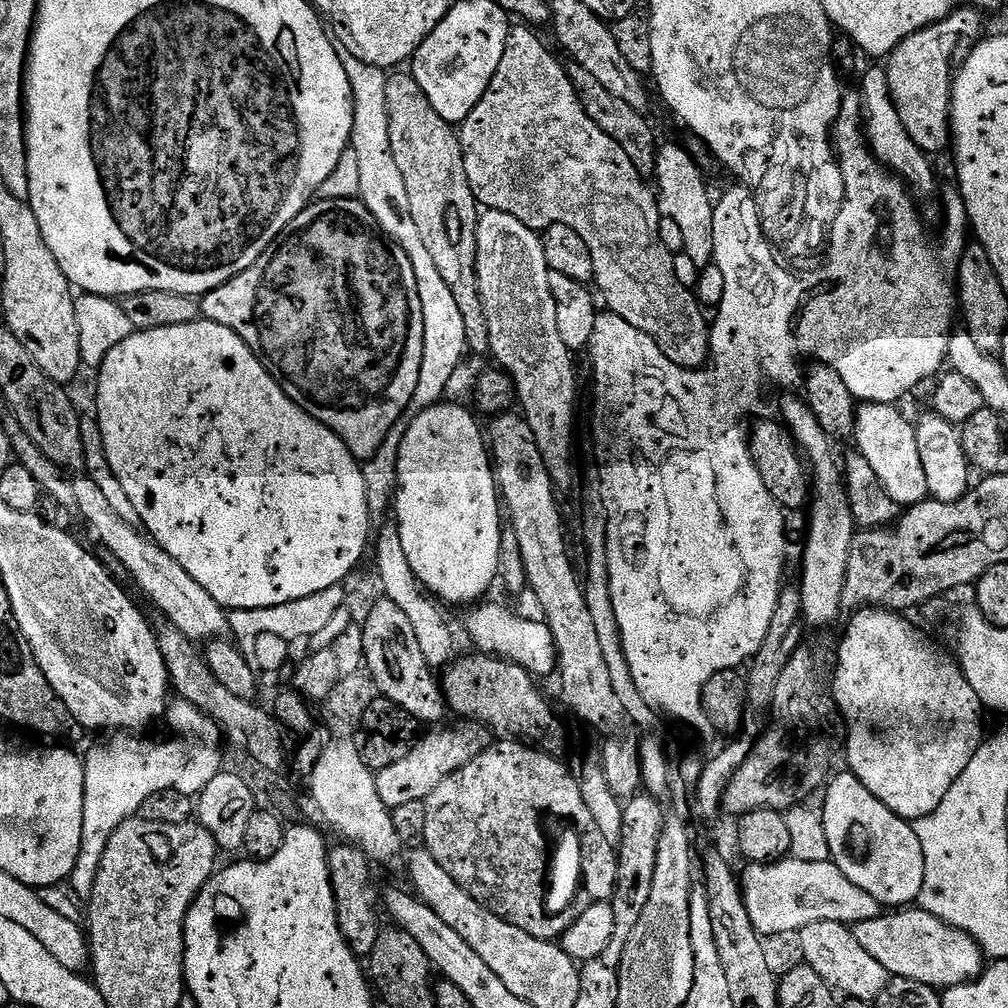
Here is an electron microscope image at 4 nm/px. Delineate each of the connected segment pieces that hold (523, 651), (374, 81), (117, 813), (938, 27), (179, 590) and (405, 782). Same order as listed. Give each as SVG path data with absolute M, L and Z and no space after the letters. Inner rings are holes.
M482 602L475 605L466 618L466 630L477 651L497 655L522 666L533 677L552 675L557 671L556 643L553 632L545 621L528 620L500 604Z
M340 52L340 61L346 70L346 78L350 78L352 91L352 109L354 110L354 126L350 147L358 154L359 199L374 214L376 223L385 237L396 241L410 258L414 266L414 274L418 282L418 298L422 302L422 322L424 323L424 349L422 350L422 374L418 374L418 390L414 390L414 398L407 410L409 417L417 416L431 404L441 403L445 399L444 391L452 380L452 375L460 368L466 357L466 325L462 323L462 313L454 302L454 294L450 294L450 286L446 286L442 274L438 274L438 266L434 266L434 258L430 258L426 245L418 234L418 226L414 226L414 214L410 214L410 197L406 195L406 182L402 179L402 170L398 170L398 162L394 162L394 154L390 148L390 114L386 108L386 82L389 73L378 66L364 64L349 52Z
M135 735L125 736L128 736L125 740L112 740L94 749L84 760L82 846L78 850L78 862L74 862L70 877L71 891L80 898L88 897L94 890L94 878L98 878L102 854L106 854L106 846L114 830L118 830L122 822L133 819L150 794L166 790L172 785L181 790L189 787L184 780L184 772L192 770L192 756L182 750L179 738L168 740L165 744L143 744L132 737ZM168 756L172 756L172 768L168 765Z
M967 7L957 10L944 20L928 28L910 34L898 45L886 60L886 71L890 82L890 94L906 126L906 134L923 152L935 154L949 147L952 139L952 81L954 64L952 55L964 35L976 36L980 32L981 13Z
M80 474L77 480L71 481L74 494L75 511L80 511L80 516L92 527L92 532L104 543L104 549L109 555L120 561L121 569L132 575L137 586L144 591L144 596L152 600L152 604L164 615L167 623L174 625L186 638L193 642L207 642L223 637L229 631L228 612L166 550L162 550L156 541L144 535L135 525L122 522L118 514L114 514L110 502L98 490L98 486L92 481L91 476Z
M460 722L457 728L444 728L436 726L419 737L413 744L410 754L402 758L402 762L394 762L394 766L386 766L376 772L376 785L378 786L378 798L390 810L402 806L405 802L424 801L426 797L450 774L462 770L474 758L478 758L486 747L483 727L472 722Z

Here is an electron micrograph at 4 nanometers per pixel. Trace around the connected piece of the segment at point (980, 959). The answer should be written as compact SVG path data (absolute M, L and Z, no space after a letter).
M919 906L893 912L896 912L893 916L882 914L870 922L851 925L858 946L862 946L870 958L882 962L889 977L914 978L914 982L928 984L937 990L947 990L980 977L986 967L986 957L974 938L934 918L934 914Z

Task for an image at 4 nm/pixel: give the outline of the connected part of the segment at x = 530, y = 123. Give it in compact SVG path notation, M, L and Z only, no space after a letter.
M513 27L508 33L502 62L498 62L498 70L494 74L486 94L482 94L478 106L474 106L474 110L470 110L470 114L458 128L460 144L464 148L466 178L470 182L470 190L474 190L477 205L494 212L514 214L514 218L518 218L518 222L522 222L531 232L537 234L543 234L547 228L555 224L570 226L570 230L578 230L578 234L585 240L586 246L590 246L590 258L594 258L594 270L596 271L594 284L595 287L600 287L600 292L604 295L605 302L608 303L606 305L607 311L613 312L618 318L626 318L626 322L630 322L630 326L642 330L642 334L650 337L666 354L666 358L670 359L670 362L674 362L675 365L683 368L703 367L709 361L712 347L710 323L708 324L707 318L704 317L706 312L697 293L693 289L682 286L682 282L678 282L678 274L674 274L674 254L670 250L666 250L666 246L662 246L662 238L660 237L662 213L657 193L650 187L649 181L640 175L634 162L630 162L626 150L622 150L622 146L618 146L618 142L614 142L614 138L610 138L610 134L603 132L592 121L590 114L586 114L580 96L572 84L571 75L566 71L566 68L564 72L563 66L556 61L555 54L532 33L535 31L531 27L516 27Z

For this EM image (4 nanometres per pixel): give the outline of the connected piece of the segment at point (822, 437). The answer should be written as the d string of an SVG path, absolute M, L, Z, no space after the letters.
M803 399L788 400L784 404L783 423L797 442L797 445L806 457L806 463L810 469L810 509L812 517L808 520L808 545L804 548L804 573L800 576L798 587L800 601L804 610L804 622L809 629L824 628L836 620L836 615L842 612L842 594L846 586L846 566L850 562L850 550L852 538L858 531L856 519L852 516L850 501L846 491L845 481L842 479L842 468L838 463L838 456L832 453L833 441L818 424L818 418L814 416Z

